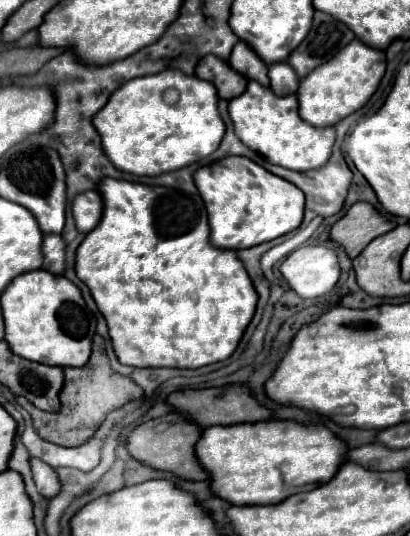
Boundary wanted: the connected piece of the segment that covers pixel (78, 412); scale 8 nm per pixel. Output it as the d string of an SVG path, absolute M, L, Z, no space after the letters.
M96 334L88 364L84 368L64 368L64 388L60 396L60 410L50 414L34 408L32 410L34 426L38 434L48 442L54 442L58 446L78 446L88 442L96 434L100 424L106 420L108 412L124 406L130 400L130 396L142 396L142 394L144 390L138 384L134 384L126 376L116 374L110 368L104 338Z

